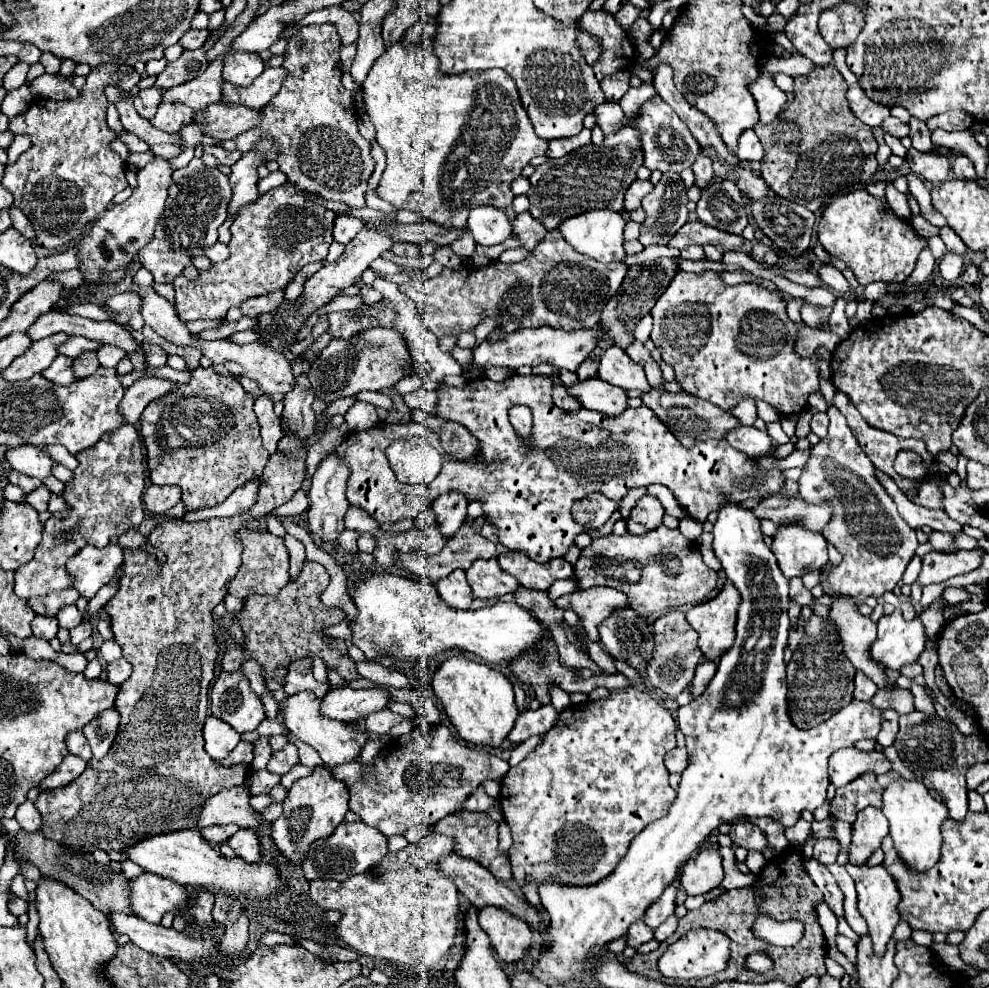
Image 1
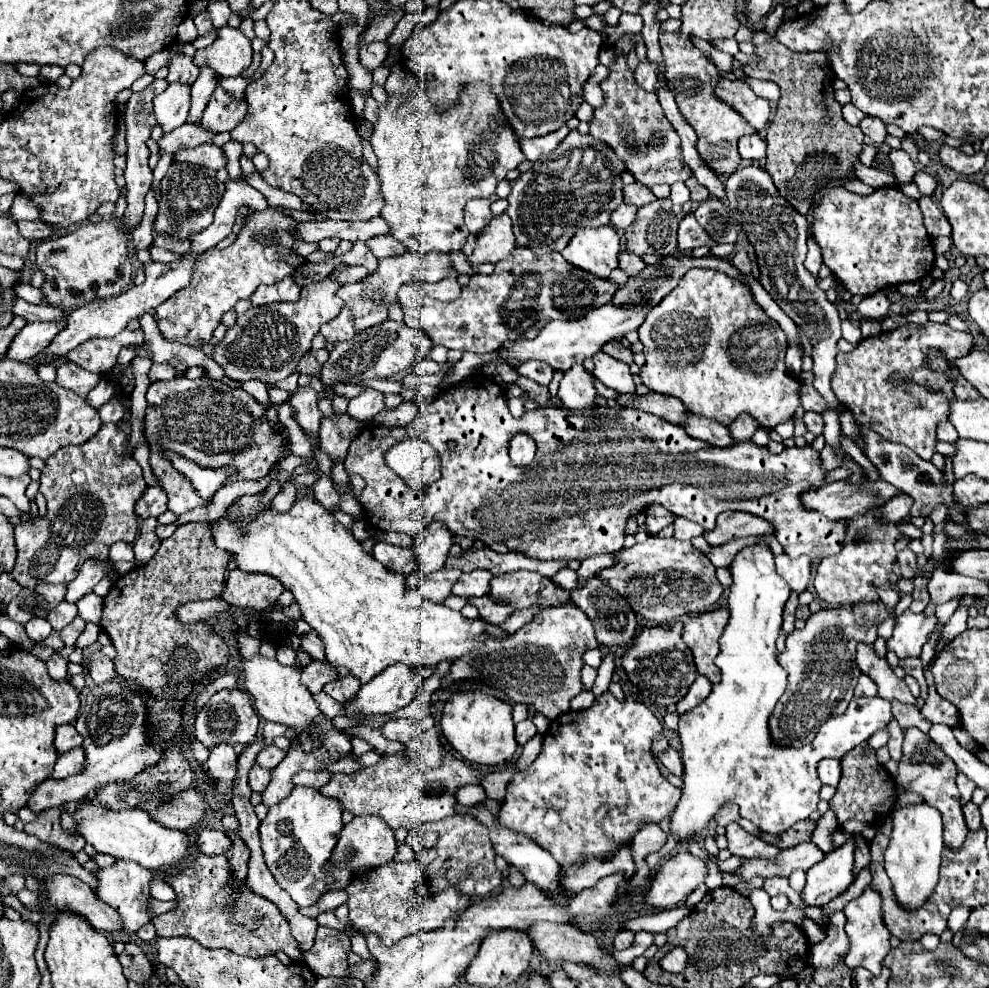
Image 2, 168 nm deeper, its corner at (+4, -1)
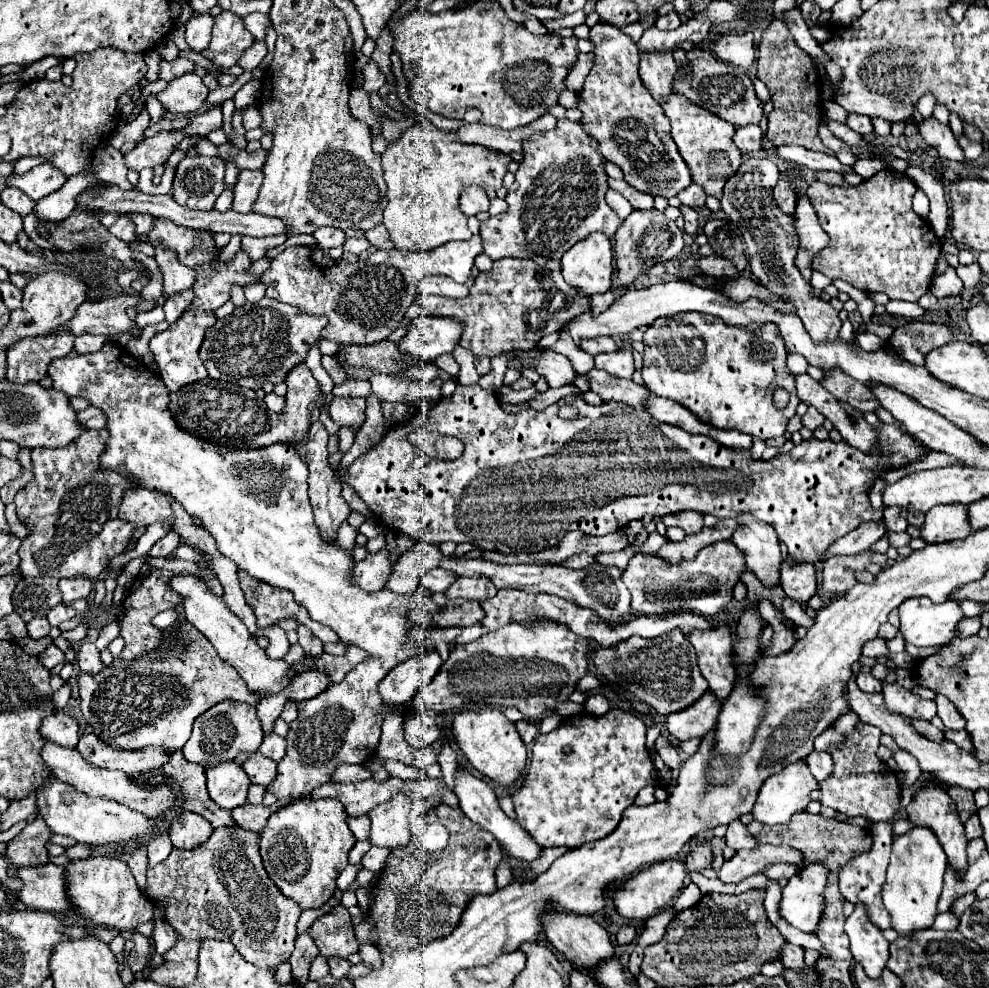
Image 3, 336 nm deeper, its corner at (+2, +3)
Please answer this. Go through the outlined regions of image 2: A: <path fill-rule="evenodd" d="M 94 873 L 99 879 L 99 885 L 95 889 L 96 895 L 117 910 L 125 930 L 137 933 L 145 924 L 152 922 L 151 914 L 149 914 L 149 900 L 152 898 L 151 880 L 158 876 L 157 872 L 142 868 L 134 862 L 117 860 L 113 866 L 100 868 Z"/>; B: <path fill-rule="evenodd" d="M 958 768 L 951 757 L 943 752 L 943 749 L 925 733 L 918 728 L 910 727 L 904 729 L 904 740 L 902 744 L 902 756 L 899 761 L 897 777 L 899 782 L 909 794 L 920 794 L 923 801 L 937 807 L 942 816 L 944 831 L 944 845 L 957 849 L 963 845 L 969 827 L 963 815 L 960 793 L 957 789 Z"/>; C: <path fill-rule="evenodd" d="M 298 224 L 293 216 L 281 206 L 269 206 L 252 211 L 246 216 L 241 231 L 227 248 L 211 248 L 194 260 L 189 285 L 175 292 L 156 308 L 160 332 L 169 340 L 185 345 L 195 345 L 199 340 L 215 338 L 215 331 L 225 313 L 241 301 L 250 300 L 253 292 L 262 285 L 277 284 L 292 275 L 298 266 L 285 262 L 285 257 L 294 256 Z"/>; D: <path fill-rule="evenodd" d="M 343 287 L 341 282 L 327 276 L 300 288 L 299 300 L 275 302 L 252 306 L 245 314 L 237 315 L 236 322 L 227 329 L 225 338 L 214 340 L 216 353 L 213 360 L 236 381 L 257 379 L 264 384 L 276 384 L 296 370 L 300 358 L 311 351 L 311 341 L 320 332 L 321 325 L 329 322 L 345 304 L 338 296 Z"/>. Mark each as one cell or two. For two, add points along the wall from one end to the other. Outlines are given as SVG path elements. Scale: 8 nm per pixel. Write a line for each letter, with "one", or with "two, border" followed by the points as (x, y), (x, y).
A: one
B: one
C: one
D: one

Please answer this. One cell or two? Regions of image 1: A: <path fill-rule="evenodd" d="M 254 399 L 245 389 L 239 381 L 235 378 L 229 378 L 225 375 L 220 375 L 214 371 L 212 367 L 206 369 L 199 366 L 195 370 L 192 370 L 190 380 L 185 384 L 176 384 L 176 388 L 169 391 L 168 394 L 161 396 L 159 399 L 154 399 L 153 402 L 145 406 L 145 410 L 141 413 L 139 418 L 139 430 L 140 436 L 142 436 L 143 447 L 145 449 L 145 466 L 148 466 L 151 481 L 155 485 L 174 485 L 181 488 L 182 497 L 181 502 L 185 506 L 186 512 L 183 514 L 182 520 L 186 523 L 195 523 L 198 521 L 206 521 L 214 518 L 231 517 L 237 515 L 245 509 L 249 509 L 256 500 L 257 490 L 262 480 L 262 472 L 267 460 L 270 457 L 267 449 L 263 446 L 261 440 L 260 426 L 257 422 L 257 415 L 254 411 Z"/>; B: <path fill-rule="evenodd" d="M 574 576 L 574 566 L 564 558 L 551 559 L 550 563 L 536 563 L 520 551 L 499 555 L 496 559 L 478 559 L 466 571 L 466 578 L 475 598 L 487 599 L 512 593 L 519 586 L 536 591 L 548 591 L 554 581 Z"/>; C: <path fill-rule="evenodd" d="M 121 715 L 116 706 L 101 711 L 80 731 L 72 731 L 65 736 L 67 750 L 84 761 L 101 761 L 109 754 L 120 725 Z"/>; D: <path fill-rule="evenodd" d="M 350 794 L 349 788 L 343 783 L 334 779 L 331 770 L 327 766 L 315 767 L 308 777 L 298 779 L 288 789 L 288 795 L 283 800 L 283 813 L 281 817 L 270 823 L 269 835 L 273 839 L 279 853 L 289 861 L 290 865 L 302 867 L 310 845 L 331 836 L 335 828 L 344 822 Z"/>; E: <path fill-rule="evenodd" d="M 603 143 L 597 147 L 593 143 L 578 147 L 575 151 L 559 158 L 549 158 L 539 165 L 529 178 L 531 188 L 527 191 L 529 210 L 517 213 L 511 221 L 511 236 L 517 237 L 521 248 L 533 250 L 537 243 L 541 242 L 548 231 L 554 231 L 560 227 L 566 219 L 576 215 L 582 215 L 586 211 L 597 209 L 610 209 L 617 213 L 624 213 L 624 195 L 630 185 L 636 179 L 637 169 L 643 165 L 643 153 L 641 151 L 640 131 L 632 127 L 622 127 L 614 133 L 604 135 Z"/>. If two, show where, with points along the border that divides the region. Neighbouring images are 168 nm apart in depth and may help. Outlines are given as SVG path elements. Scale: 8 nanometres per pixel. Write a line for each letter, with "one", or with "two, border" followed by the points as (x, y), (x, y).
A: two, border (261, 476), (259, 475), (255, 479), (239, 486), (219, 504), (186, 512)
B: two, border (496, 557), (498, 565), (510, 574), (519, 585)
C: two, border (82, 730), (89, 744), (92, 758)
D: one
E: two, border (527, 212), (536, 218), (547, 231)

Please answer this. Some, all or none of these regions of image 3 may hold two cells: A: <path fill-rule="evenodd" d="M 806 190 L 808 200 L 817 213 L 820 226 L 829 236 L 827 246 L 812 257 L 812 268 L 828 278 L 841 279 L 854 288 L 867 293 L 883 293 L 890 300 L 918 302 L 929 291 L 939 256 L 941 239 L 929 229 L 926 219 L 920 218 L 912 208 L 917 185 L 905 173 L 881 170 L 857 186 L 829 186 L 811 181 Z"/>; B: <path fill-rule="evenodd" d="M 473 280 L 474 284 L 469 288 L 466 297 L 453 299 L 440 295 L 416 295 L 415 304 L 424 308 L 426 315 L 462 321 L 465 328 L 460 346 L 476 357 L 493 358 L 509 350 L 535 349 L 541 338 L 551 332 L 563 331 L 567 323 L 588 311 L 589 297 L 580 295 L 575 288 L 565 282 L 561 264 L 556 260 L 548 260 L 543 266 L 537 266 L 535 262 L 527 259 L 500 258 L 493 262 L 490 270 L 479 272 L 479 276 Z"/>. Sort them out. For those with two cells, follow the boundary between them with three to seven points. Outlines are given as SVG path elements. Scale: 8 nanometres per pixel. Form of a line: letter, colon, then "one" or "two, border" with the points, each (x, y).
A: one
B: one

